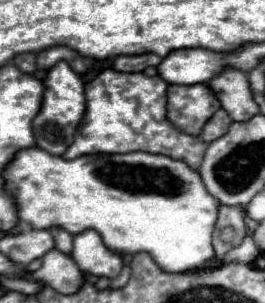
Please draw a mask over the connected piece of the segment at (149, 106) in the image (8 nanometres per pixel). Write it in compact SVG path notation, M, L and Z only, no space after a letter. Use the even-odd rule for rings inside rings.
M112 68L103 70L85 85L85 97L87 113L75 133L73 145L63 155L65 159L97 153L147 151L185 161L191 169L197 169L203 161L207 145L225 135L231 125L231 117L223 109L219 109L205 123L199 137L179 131L167 119L165 81L161 77L147 77L145 73L122 73Z

